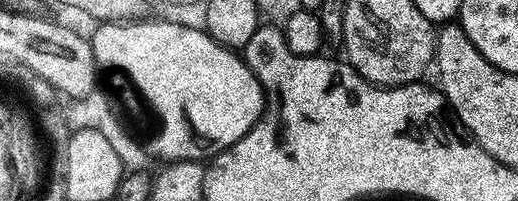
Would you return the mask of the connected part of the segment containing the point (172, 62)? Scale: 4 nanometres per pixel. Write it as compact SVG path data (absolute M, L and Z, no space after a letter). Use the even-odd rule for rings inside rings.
M134 19L98 24L91 38L94 59L105 71L112 65L129 69L129 73L133 73L133 81L137 81L137 85L149 93L150 101L153 101L165 121L161 137L147 141L148 152L154 158L162 157L161 161L165 163L212 159L227 147L239 143L239 139L251 131L251 127L265 112L267 94L244 60L234 50L225 48L210 37L204 28L192 29L189 25L176 25L173 21L153 20Z

